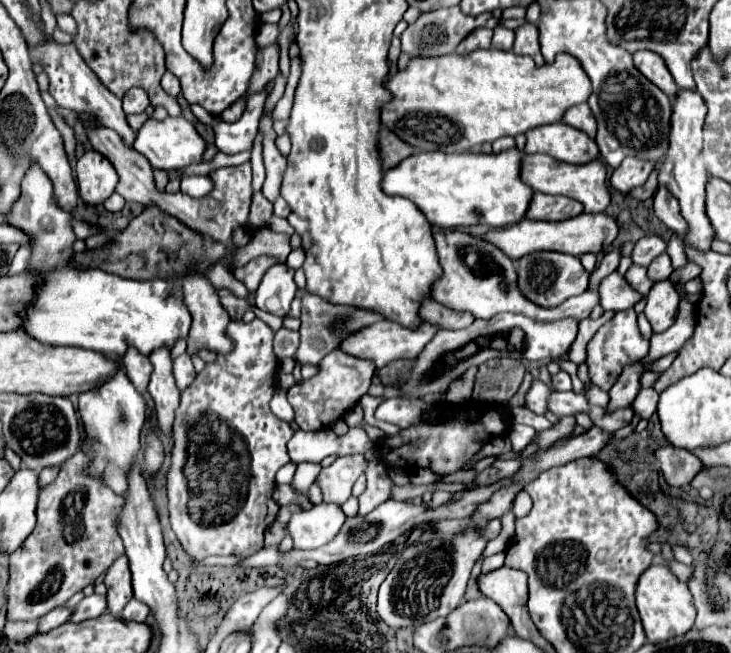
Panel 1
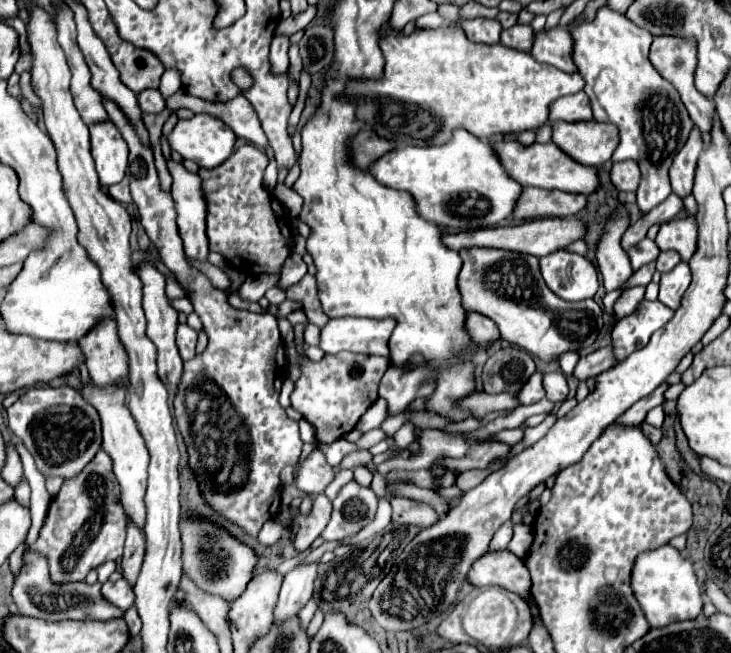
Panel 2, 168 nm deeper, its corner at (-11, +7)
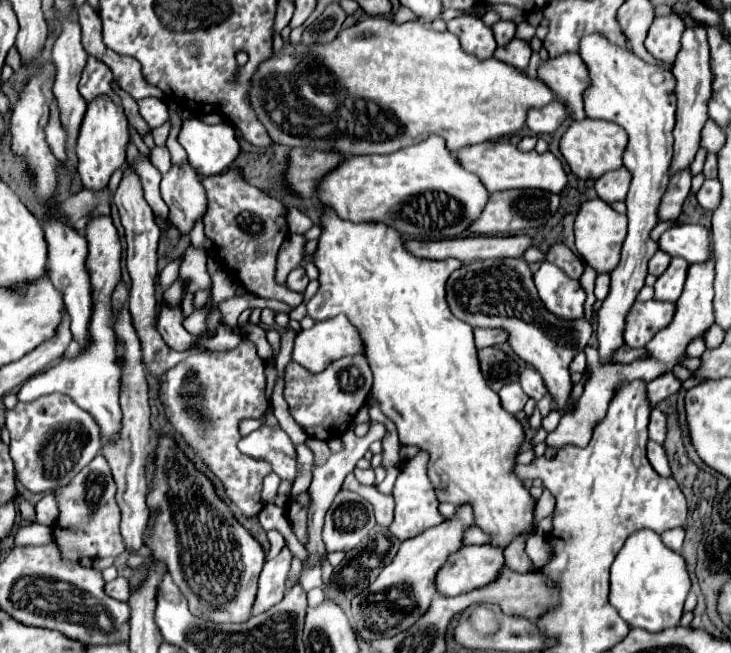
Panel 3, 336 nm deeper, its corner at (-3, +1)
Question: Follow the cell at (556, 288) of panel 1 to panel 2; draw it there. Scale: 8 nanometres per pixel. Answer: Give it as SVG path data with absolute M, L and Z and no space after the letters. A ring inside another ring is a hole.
M556 250L540 258L540 270L546 286L562 300L592 298L600 286L596 266L568 250Z

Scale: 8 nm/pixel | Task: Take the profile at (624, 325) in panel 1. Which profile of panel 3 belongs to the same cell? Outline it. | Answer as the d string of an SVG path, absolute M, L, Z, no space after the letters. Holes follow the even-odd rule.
M636 302L628 314L628 324L624 332L624 340L630 348L646 346L656 332L666 328L672 322L676 312L674 302Z

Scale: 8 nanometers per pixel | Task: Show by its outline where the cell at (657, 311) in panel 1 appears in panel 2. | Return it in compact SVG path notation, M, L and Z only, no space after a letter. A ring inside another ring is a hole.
M680 262L672 272L662 274L658 300L666 304L670 310L678 310L688 284L690 284L690 268L686 262Z

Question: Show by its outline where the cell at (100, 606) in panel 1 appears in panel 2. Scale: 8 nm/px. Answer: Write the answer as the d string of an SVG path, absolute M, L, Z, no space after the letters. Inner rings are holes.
M118 580L118 582L106 582L102 584L102 596L116 608L120 610L128 610L128 606L132 606L134 598L132 598L132 588L128 586L128 582Z

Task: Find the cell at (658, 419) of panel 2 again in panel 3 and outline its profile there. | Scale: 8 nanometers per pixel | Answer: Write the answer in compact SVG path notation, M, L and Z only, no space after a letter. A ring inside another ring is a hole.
M658 408L652 410L648 430L650 430L650 440L654 440L658 444L664 444L664 438L666 438L666 414L660 412Z

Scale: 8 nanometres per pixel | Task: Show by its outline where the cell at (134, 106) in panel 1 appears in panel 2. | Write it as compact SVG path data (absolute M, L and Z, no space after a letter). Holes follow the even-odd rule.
M144 90L138 94L138 106L142 112L160 112L164 110L164 98L158 90Z

